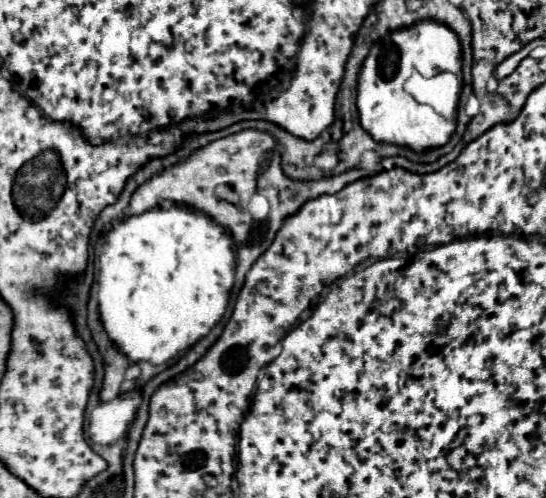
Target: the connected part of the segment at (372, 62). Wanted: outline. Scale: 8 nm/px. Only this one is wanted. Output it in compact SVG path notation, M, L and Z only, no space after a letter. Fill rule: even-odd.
M432 18L418 20L410 26L390 30L384 38L388 42L374 42L362 70L358 74L358 116L362 128L378 142L390 142L408 146L416 152L426 148L444 146L456 124L448 122L436 114L430 106L414 102L412 96L404 92L404 82L408 80L410 68L418 72L440 72L440 70L460 70L462 66L462 44L458 34Z

